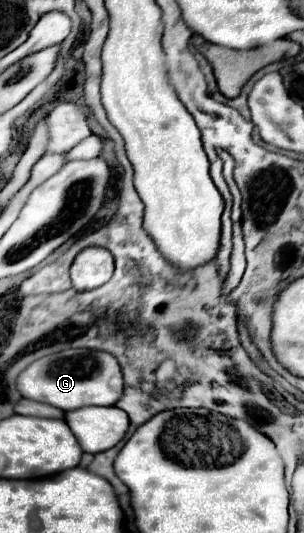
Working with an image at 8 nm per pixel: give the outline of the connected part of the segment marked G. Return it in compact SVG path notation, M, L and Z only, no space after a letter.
M62 350L58 354L50 354L42 360L32 362L18 376L18 390L24 398L50 402L52 406L58 406L60 410L68 412L82 406L112 406L122 396L124 378L118 360L104 350Z

